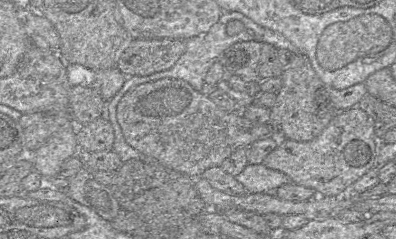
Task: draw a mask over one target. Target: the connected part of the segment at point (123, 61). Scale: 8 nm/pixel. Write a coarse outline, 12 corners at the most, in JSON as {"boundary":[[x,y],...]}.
{"boundary":[[133,39],[116,66],[126,76],[173,67],[185,40]]}

